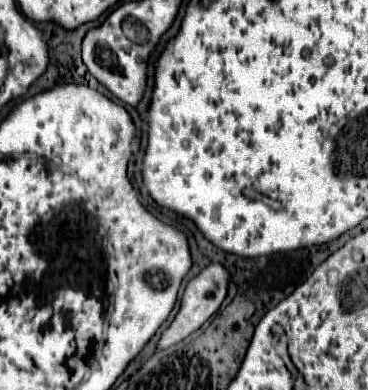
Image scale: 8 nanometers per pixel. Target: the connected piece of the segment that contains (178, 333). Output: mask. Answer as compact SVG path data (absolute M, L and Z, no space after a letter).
M220 263L208 265L200 275L196 275L194 279L190 279L188 285L186 285L186 291L182 295L182 307L180 307L176 319L170 323L170 327L162 333L158 349L166 349L170 345L176 345L182 339L186 339L188 335L192 335L196 329L200 329L202 323L208 321L220 309L220 305L222 305L222 301L224 301L224 297L228 293L230 279L232 279L230 271L224 265L220 265Z

